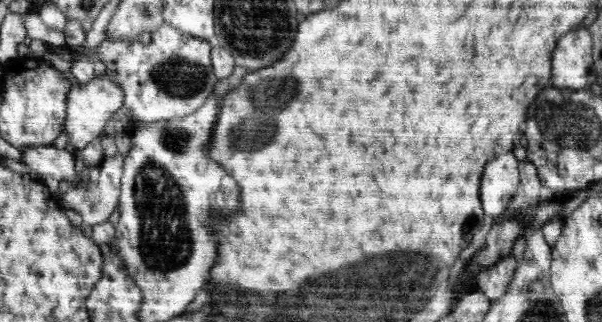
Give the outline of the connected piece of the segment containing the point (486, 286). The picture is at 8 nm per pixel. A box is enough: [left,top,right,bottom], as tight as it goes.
[475,254,517,302]

